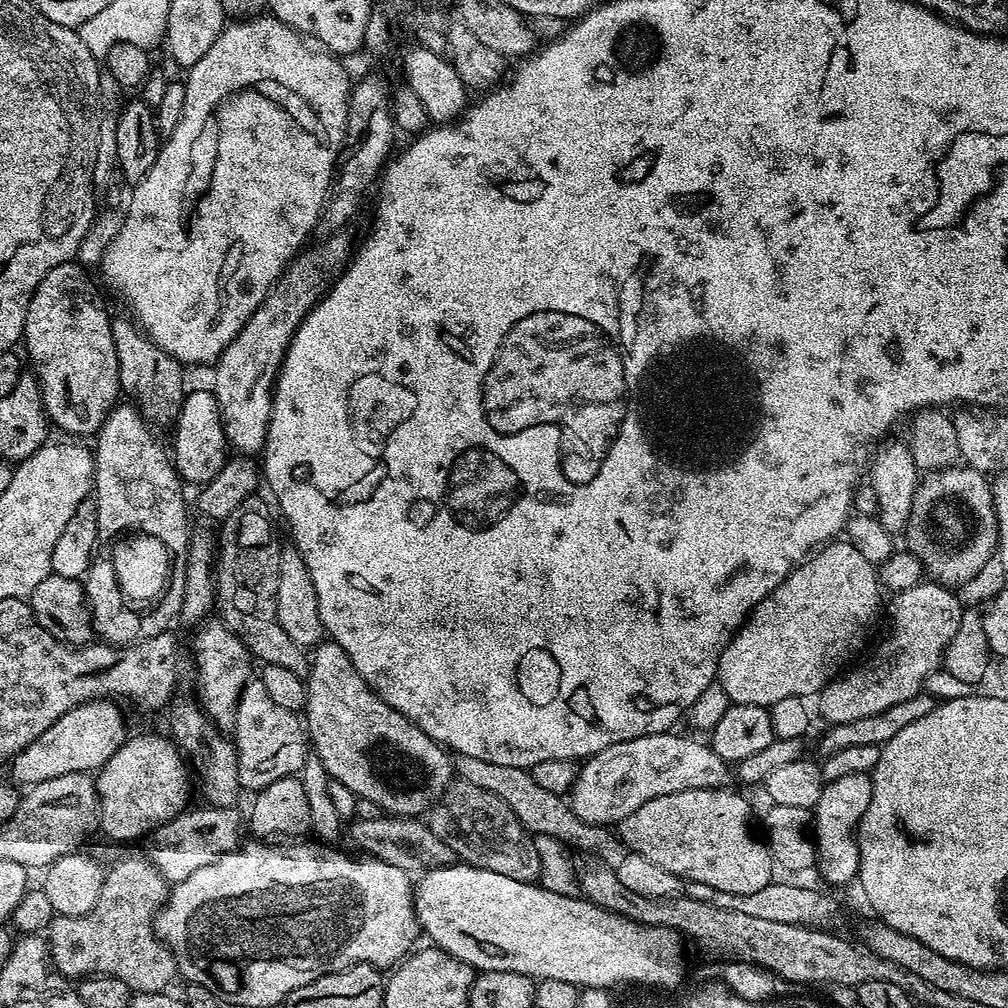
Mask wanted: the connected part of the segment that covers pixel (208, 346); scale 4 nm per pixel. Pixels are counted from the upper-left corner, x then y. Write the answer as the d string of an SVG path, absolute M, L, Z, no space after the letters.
M261 14L254 16L250 20L242 20L232 22L221 32L218 42L214 42L214 46L210 46L210 50L206 50L203 56L193 68L187 69L186 79L183 81L186 86L186 110L182 110L182 122L178 122L178 126L172 131L168 137L161 143L158 158L154 158L154 166L150 169L150 174L146 174L146 178L142 178L142 182L138 182L131 189L132 205L128 208L128 213L124 216L124 221L120 224L120 229L116 232L116 237L108 244L108 249L104 252L104 257L100 260L100 272L104 275L104 280L132 307L130 311L131 319L137 321L148 337L158 345L162 350L166 350L166 354L173 356L175 360L179 360L185 366L191 364L208 364L220 359L220 355L226 350L226 346L230 346L230 342L242 330L242 326L246 326L246 322L254 314L254 310L260 308L261 302L268 296L268 291L272 289L272 285L284 275L292 259L305 247L304 239L310 237L316 231L316 223L320 221L322 210L328 202L328 190L332 187L332 173L336 170L336 159L340 153L340 148L344 144L344 131L346 130L346 118L348 117L348 96L352 92L353 81L348 80L348 72L339 64L337 57L327 50L321 50L319 47L313 46L301 33L295 28L286 26L286 22L282 22L277 16L271 14Z

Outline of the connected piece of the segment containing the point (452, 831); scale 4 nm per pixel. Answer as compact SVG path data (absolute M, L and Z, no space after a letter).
M456 782L432 805L426 816L426 823L432 832L446 842L463 863L473 864L482 870L494 870L494 874L506 874L506 878L514 878L518 882L531 884L540 879L540 864L533 841L529 833L518 822L514 810L506 806L500 798L490 794L490 790L482 790L482 786L474 786L463 782Z

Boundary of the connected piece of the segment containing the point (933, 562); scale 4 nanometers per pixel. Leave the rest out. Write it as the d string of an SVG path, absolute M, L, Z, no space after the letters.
M960 464L927 473L917 483L904 538L908 540L909 551L925 564L925 573L933 581L951 588L957 587L956 584L964 584L974 579L985 568L988 558L995 555L998 524L992 489L991 481L985 473Z

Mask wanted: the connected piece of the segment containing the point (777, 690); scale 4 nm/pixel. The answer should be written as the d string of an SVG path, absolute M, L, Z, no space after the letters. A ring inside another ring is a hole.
M834 540L823 545L816 553L813 553L808 559L798 564L791 574L777 586L775 591L758 604L755 610L748 615L748 619L744 621L743 626L736 631L732 641L724 647L720 655L720 671L718 673L718 683L721 690L728 695L731 703L753 704L759 708L768 708L774 702L779 702L780 699L790 698L791 696L801 698L815 697L820 689L825 688L837 673L846 666L844 664L863 648L872 628L878 620L880 592L882 593L882 588L876 575L875 565L872 565L868 558L863 557L852 543L847 540Z

